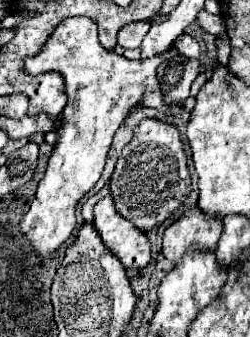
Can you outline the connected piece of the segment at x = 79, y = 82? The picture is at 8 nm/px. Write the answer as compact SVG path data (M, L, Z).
M71 17L57 25L43 51L25 59L25 71L39 75L45 71L59 71L65 77L69 103L63 111L63 123L59 127L59 143L49 159L45 177L37 187L35 201L29 213L21 221L21 231L33 243L41 259L49 255L69 239L75 229L75 207L99 181L105 167L105 159L115 131L125 121L127 113L139 105L145 91L159 91L155 69L179 53L169 49L147 61L129 61L123 55L105 51L97 37L97 25L87 17Z

